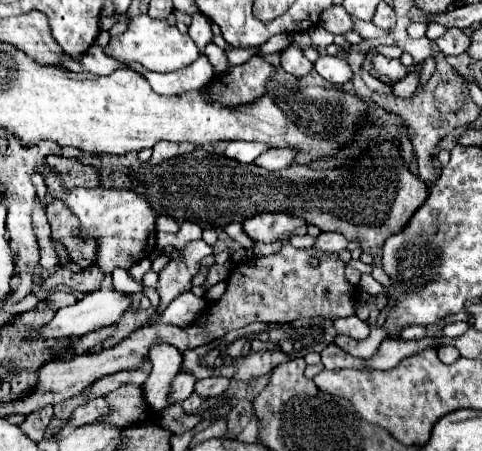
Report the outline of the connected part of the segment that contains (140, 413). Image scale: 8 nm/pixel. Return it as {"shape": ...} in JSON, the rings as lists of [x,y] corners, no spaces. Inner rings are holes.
{"shape":[[[126,384],[104,398],[112,406],[112,414],[102,418],[104,422],[110,422],[118,428],[128,428],[132,424],[144,424],[150,420],[150,408],[140,386]]]}

